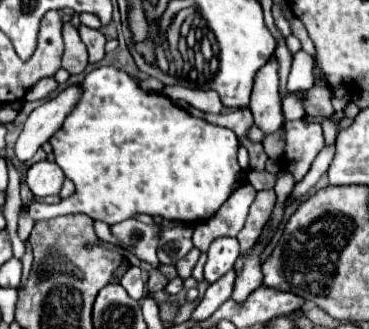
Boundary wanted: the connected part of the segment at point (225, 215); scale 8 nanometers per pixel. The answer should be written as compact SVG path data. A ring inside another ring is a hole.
M244 183L240 189L236 189L230 199L208 219L208 223L200 223L194 229L194 247L200 251L208 251L210 243L218 237L236 237L240 229L244 227L244 221L248 217L248 209L252 205L252 199L256 197L256 191L252 185Z

